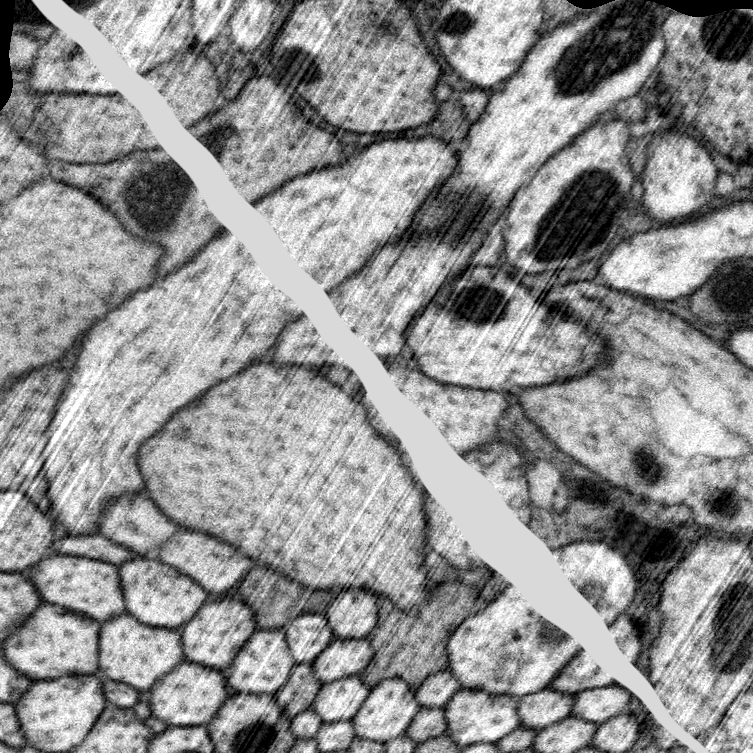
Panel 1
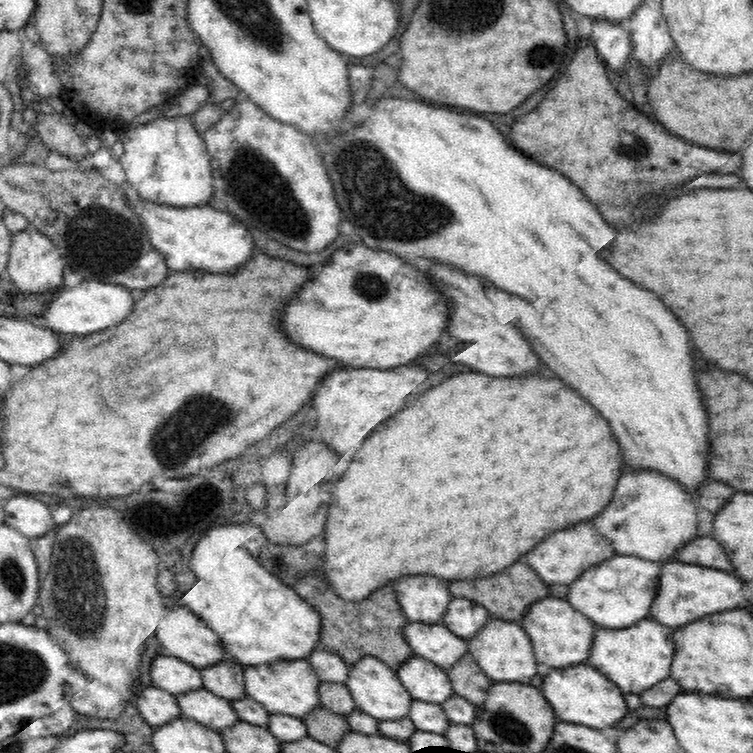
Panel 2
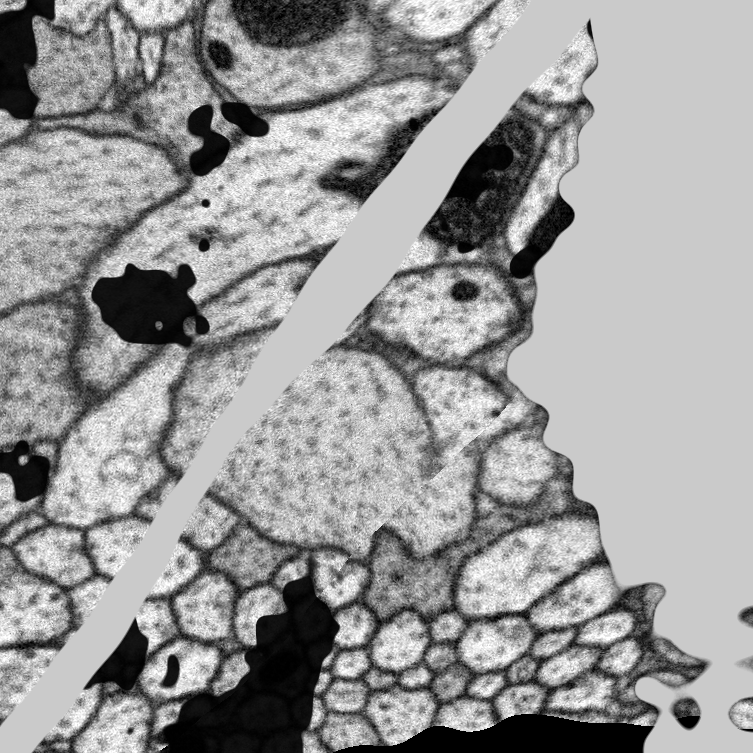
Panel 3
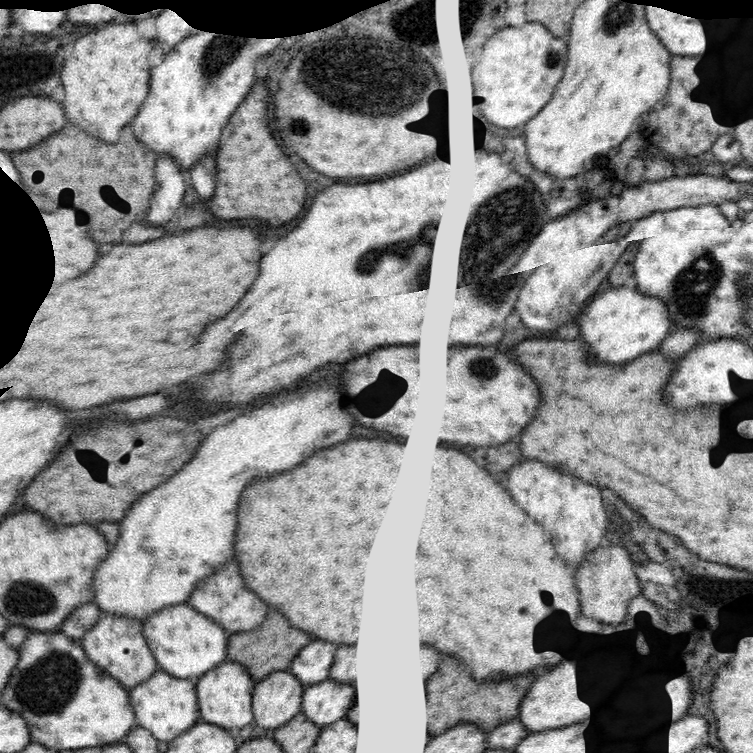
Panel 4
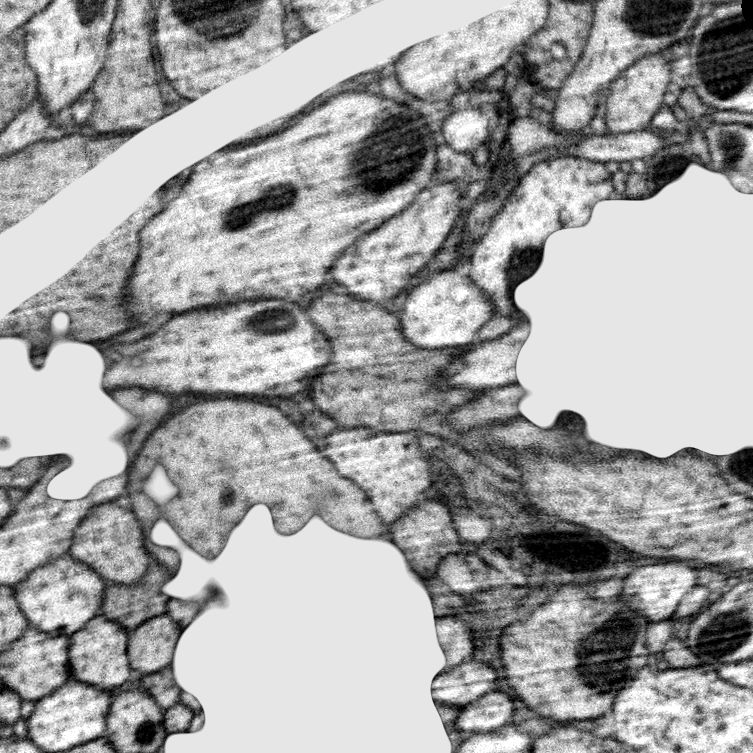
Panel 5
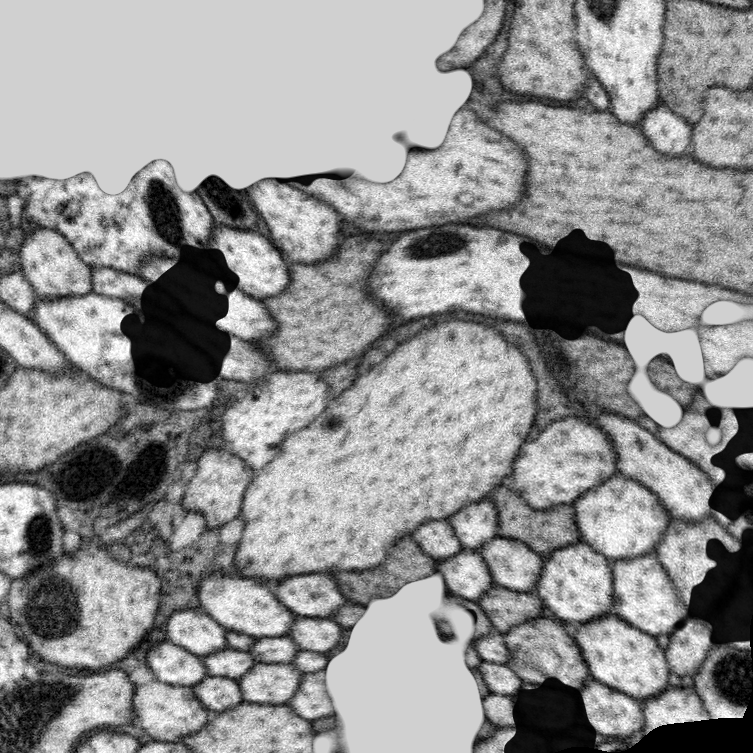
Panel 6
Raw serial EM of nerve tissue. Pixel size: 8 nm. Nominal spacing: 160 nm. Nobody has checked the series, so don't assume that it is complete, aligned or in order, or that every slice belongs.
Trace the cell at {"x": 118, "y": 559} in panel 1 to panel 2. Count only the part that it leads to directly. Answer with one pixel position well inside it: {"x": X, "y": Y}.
{"x": 704, "y": 552}

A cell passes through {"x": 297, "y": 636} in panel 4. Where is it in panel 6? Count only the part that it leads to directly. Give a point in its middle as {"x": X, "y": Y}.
{"x": 540, "y": 531}

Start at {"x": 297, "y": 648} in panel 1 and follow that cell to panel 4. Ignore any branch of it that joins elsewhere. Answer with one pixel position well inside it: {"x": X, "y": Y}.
{"x": 311, "y": 665}

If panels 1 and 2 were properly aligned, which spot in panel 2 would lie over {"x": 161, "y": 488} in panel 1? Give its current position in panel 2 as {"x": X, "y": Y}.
{"x": 612, "y": 482}

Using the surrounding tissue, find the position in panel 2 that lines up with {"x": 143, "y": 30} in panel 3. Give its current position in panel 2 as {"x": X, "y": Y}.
{"x": 627, "y": 51}

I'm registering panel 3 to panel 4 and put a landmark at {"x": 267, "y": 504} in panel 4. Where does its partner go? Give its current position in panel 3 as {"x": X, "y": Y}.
{"x": 211, "y": 404}

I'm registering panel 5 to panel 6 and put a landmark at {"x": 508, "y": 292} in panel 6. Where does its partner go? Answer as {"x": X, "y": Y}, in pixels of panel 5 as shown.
{"x": 174, "y": 383}

